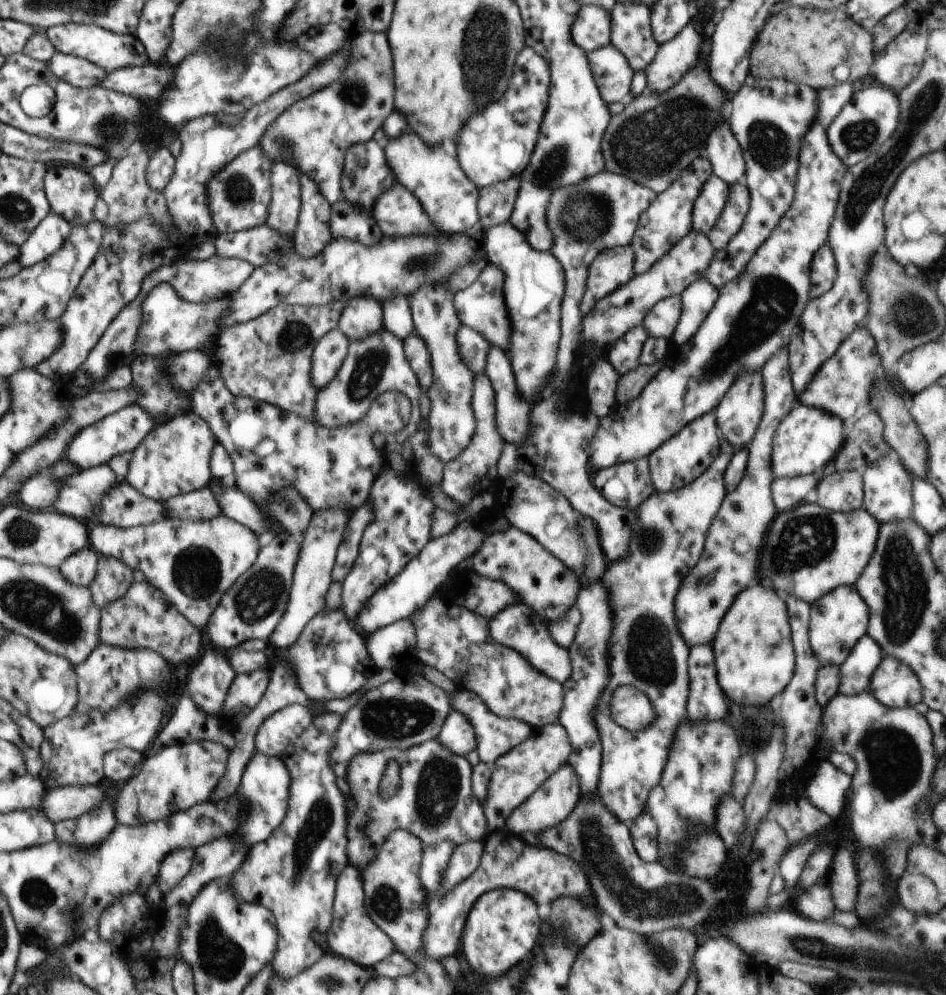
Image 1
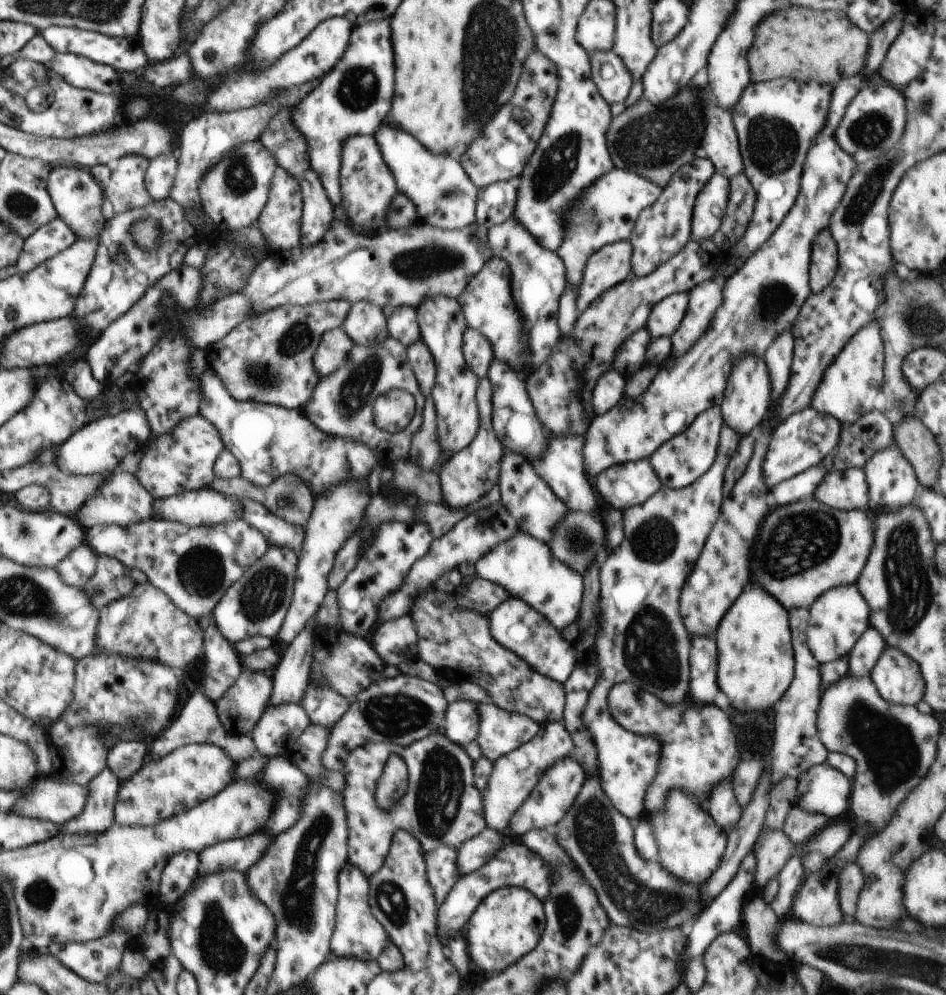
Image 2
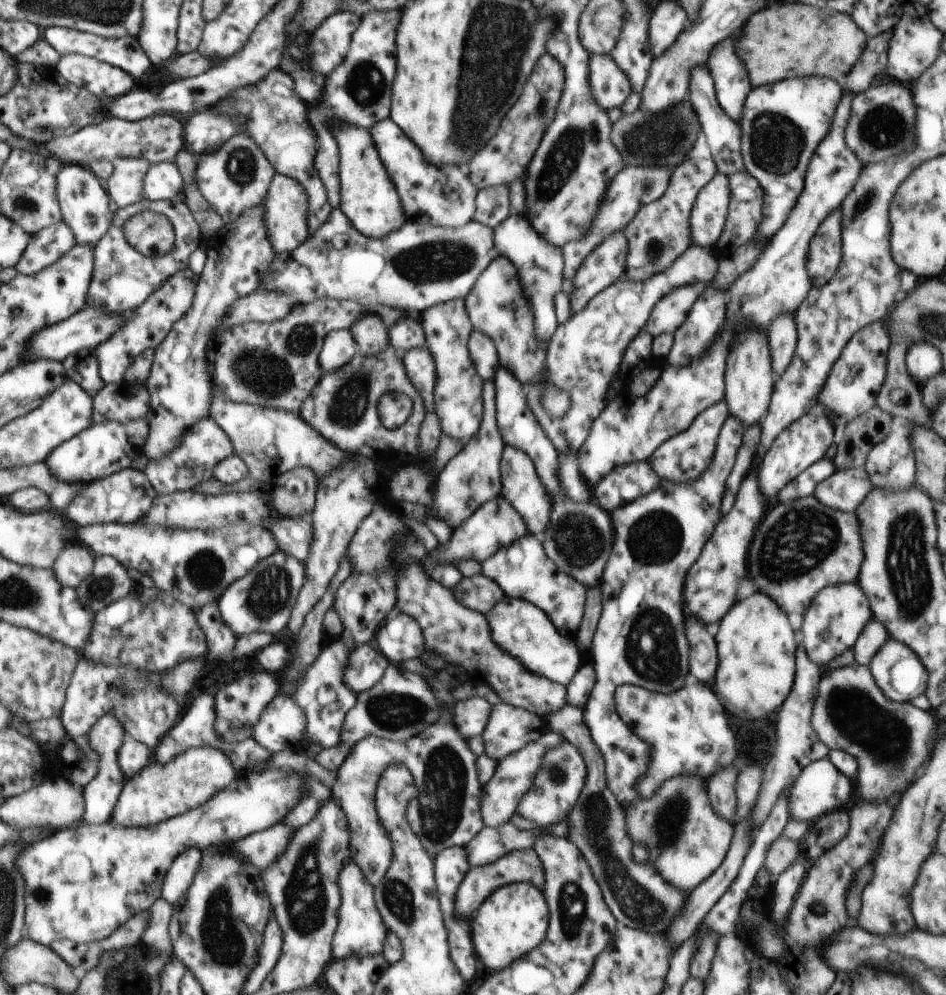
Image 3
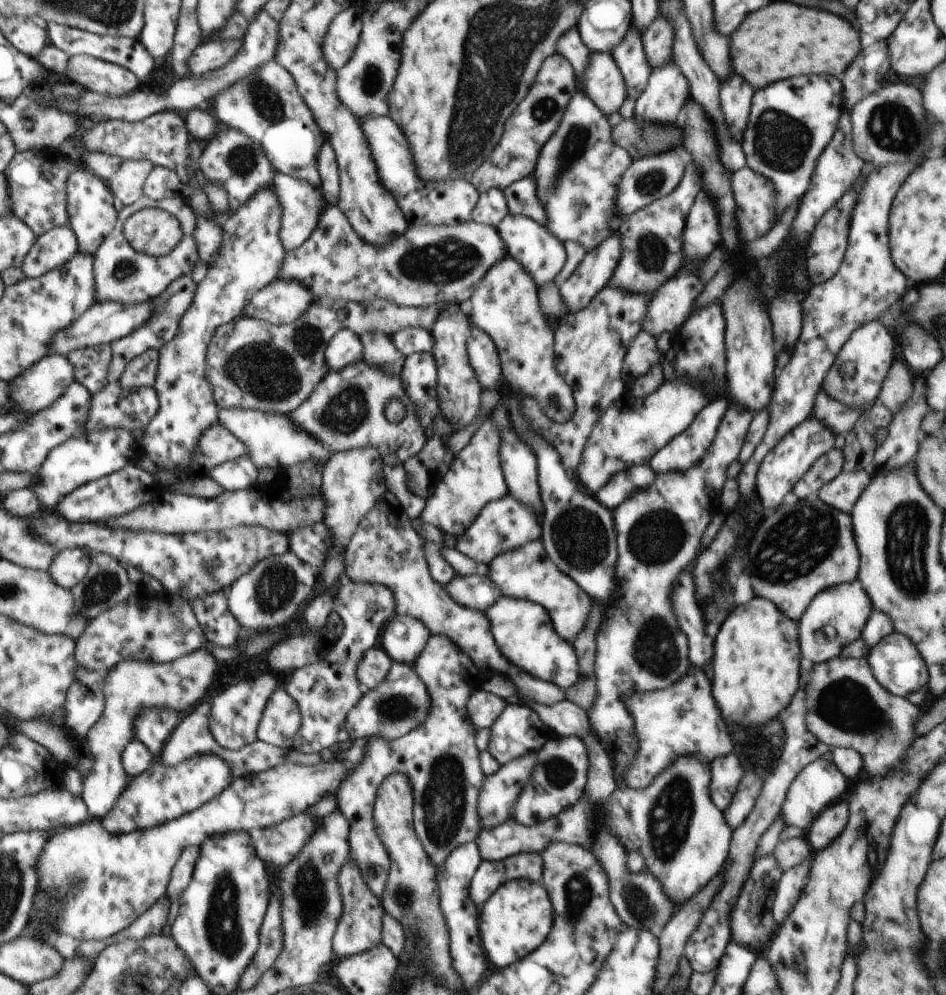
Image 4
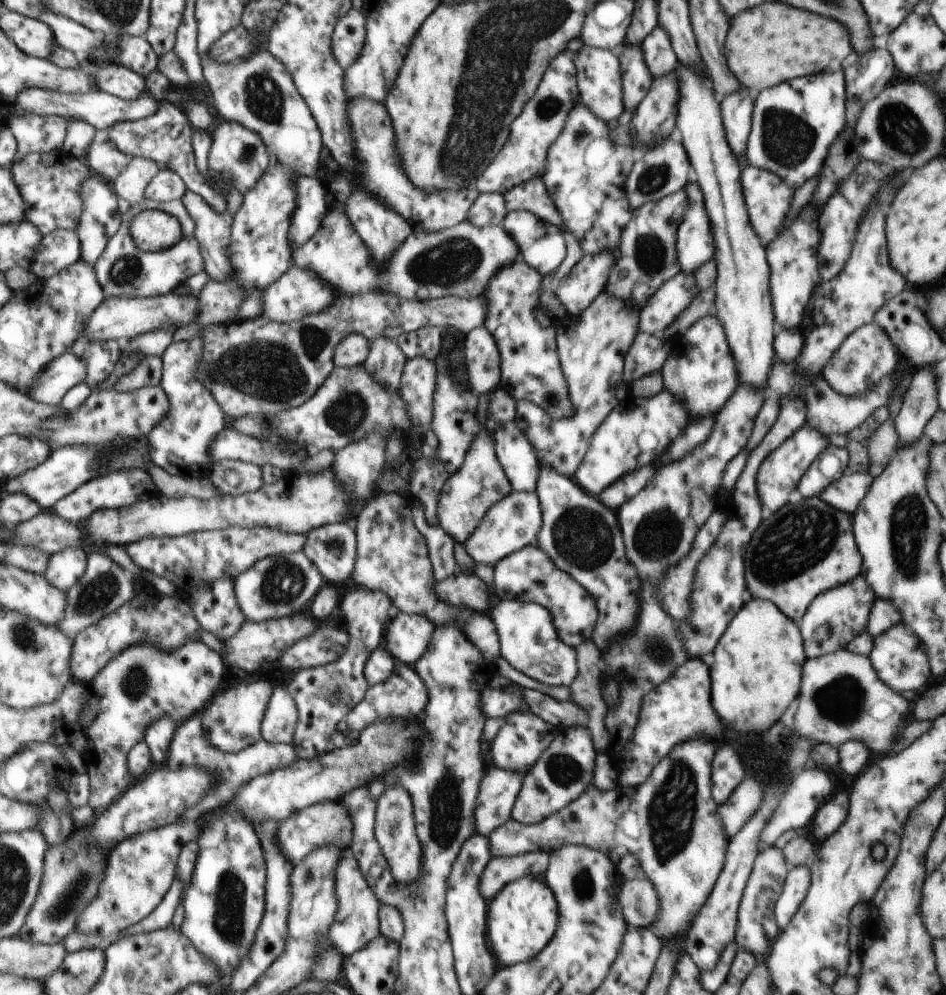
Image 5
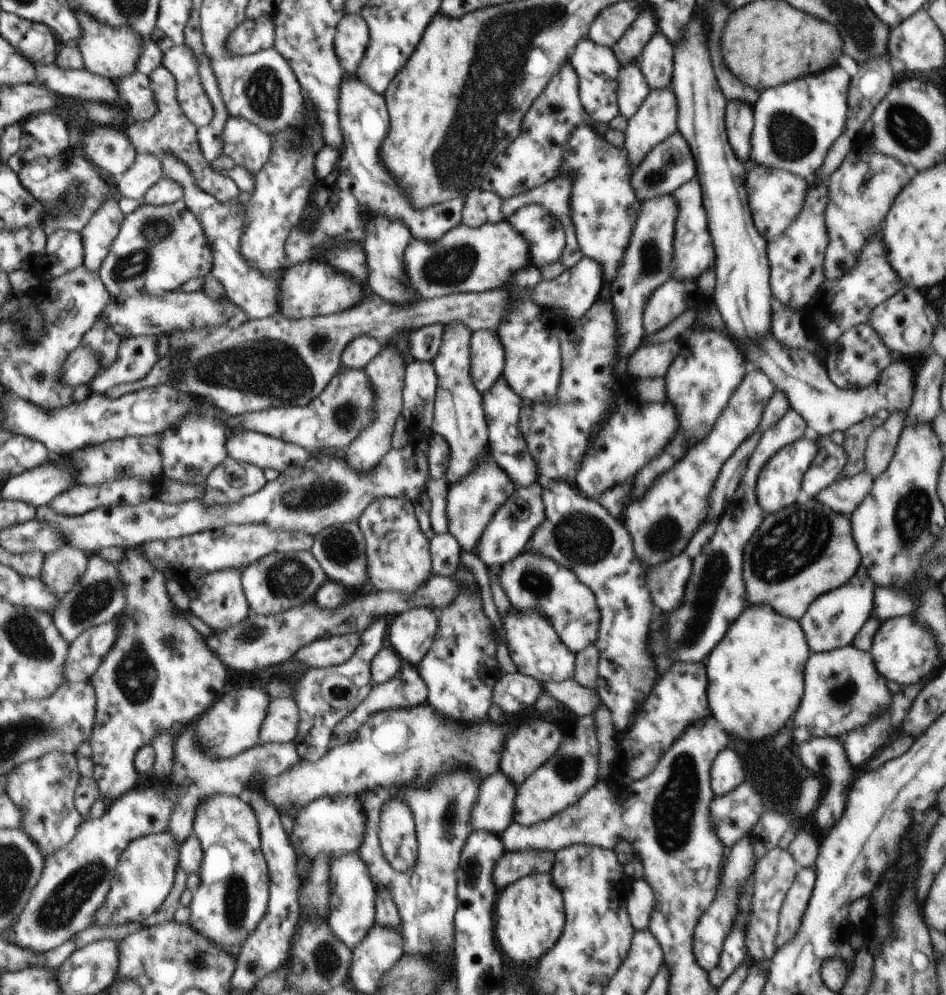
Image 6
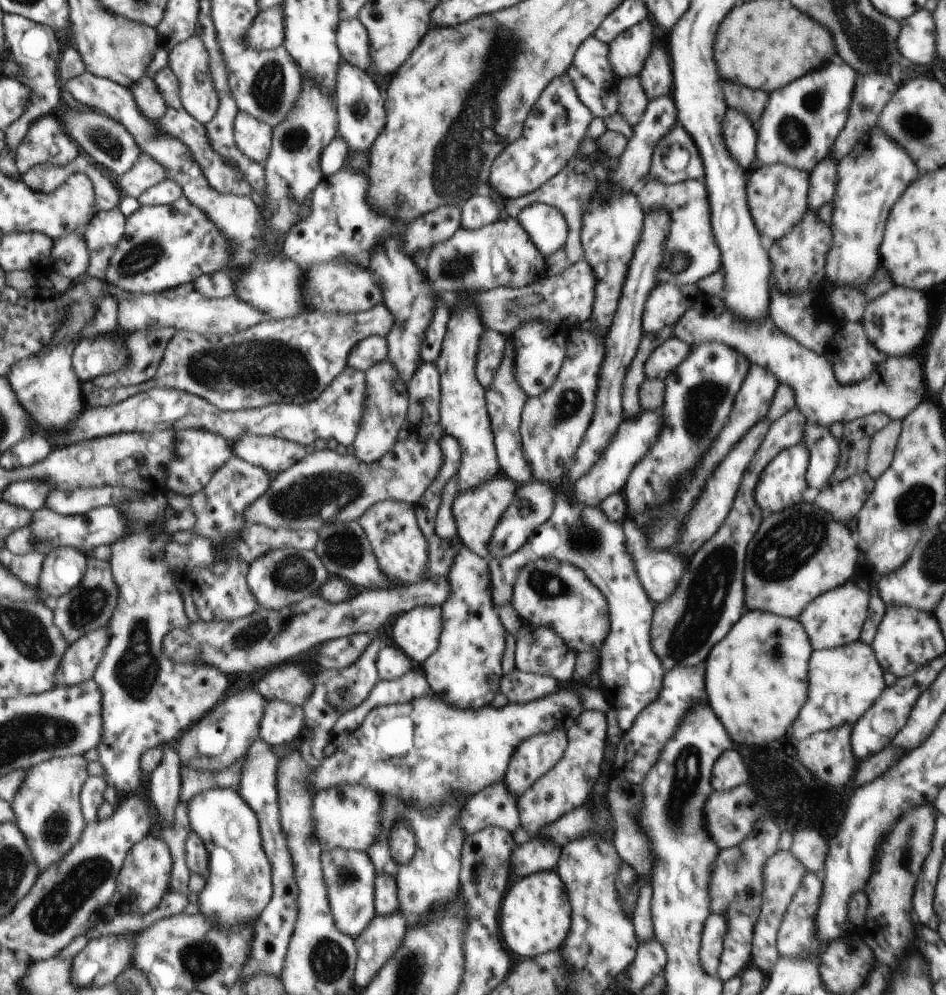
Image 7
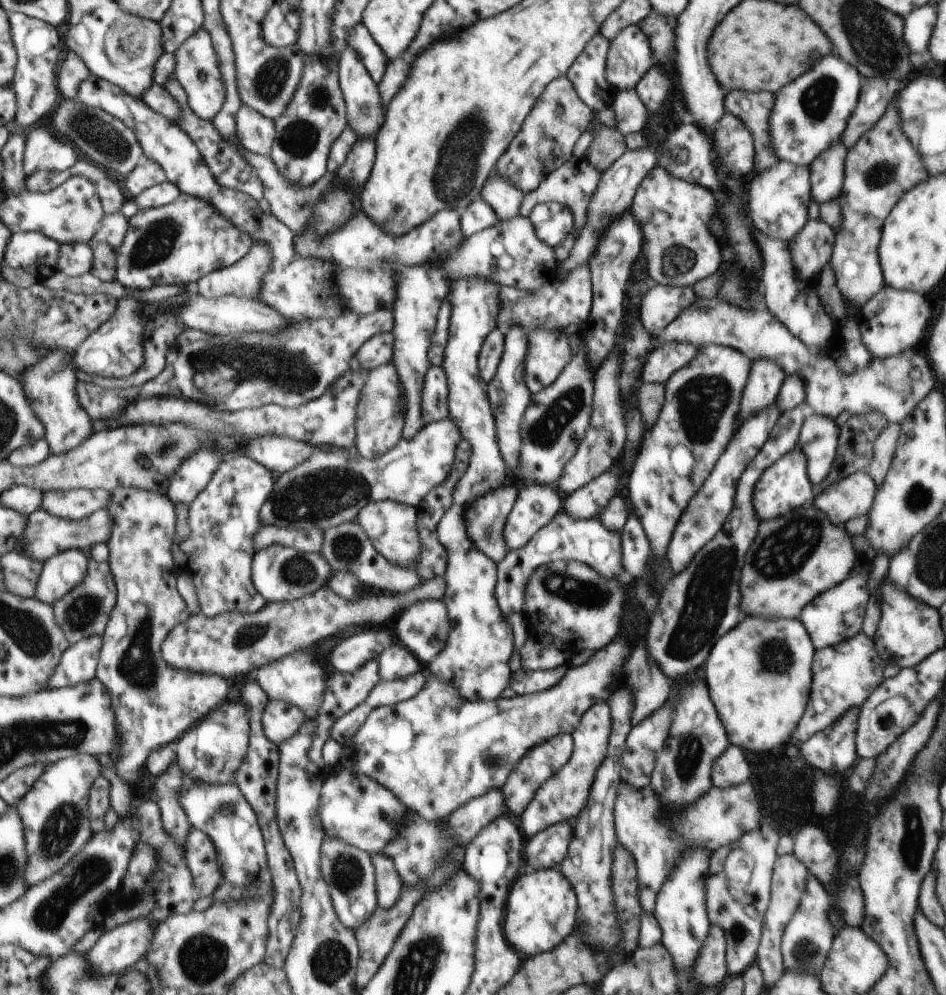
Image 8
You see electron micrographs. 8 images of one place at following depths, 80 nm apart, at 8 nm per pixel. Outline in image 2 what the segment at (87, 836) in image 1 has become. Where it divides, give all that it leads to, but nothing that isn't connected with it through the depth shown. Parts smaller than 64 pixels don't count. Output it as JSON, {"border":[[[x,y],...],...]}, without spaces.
{"border":[[[106,764],[103,771],[88,784],[89,796],[85,810],[76,819],[62,826],[62,832],[88,834],[104,832],[116,822],[116,802],[122,781]]]}

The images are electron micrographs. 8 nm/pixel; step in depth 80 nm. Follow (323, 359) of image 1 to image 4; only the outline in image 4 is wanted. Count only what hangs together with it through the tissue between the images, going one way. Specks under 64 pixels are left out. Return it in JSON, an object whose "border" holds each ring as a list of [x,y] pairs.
{"border":[[[338,331],[325,348],[325,359],[332,370],[340,370],[349,364],[363,360],[363,344],[354,331]]]}

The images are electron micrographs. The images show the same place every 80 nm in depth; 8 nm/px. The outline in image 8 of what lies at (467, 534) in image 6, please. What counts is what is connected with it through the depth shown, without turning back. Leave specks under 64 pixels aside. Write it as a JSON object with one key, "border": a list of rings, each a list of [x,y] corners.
{"border":[[[504,485],[469,503],[465,512],[469,537],[495,563],[500,563],[510,552],[503,530],[518,493],[515,487]]]}

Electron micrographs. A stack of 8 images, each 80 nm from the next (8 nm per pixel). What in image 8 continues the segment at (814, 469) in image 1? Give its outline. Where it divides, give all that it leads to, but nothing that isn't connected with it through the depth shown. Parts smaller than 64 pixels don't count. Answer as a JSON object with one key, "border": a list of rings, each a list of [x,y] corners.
{"border":[[[790,451],[774,464],[771,464],[755,484],[752,495],[752,506],[760,520],[772,520],[776,516],[786,514],[788,510],[804,506],[806,500],[812,498],[812,483],[807,473],[805,454]]]}

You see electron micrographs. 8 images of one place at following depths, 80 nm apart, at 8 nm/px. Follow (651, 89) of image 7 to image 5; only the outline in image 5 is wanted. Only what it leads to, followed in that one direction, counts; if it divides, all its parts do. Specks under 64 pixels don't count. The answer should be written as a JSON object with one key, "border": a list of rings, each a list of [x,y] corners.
{"border":[[[657,25],[641,43],[644,62],[652,74],[652,79],[664,76],[677,69],[678,60],[671,46],[668,34],[661,25]]]}

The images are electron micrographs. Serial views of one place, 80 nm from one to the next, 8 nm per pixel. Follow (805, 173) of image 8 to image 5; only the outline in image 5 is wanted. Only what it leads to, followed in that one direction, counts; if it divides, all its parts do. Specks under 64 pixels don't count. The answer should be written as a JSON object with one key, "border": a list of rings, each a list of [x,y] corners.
{"border":[[[749,164],[743,170],[740,186],[742,186],[744,198],[746,198],[750,222],[754,226],[756,234],[760,236],[762,244],[768,244],[778,236],[778,226],[784,224],[784,220],[786,220],[786,216],[790,212],[795,192],[786,182],[782,182],[780,176],[776,176],[776,174],[770,174],[766,170],[755,168]]]}

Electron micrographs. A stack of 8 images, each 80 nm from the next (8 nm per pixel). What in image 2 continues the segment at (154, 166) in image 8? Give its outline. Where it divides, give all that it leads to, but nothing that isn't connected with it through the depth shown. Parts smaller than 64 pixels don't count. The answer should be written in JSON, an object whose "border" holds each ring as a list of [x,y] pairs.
{"border":[[[126,155],[118,159],[112,178],[102,187],[103,195],[112,203],[115,214],[136,207],[145,207],[154,201],[145,185],[149,158]]]}

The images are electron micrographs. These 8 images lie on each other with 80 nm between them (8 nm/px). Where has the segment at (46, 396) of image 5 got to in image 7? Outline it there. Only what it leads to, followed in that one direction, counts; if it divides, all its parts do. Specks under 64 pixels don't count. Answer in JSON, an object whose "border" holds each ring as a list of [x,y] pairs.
{"border":[[[120,330],[115,335],[106,333],[91,339],[82,338],[73,352],[74,372],[82,386],[100,375],[115,373],[131,362],[130,334]]]}

